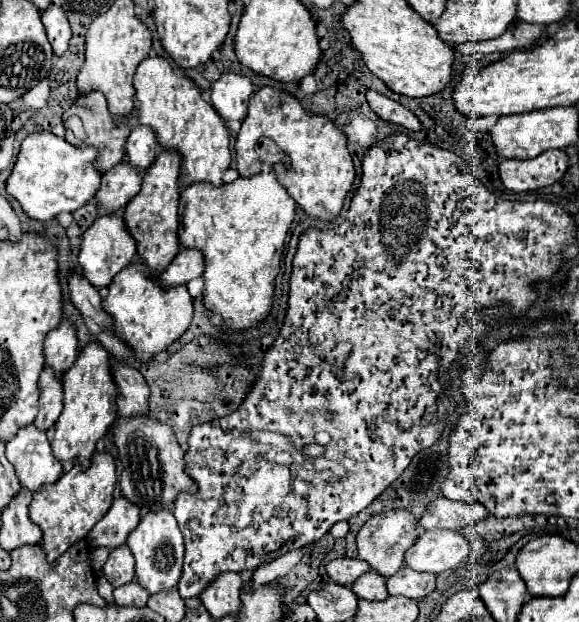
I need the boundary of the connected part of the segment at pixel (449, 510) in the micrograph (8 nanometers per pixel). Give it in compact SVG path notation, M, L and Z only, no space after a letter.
M439 497L427 505L419 525L423 529L463 529L487 519L487 509L479 503L459 503L447 497Z

